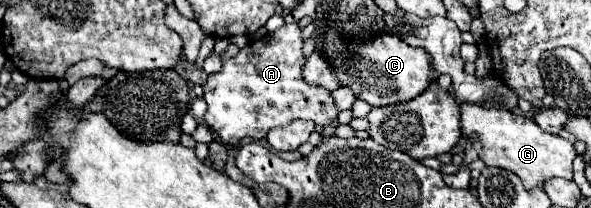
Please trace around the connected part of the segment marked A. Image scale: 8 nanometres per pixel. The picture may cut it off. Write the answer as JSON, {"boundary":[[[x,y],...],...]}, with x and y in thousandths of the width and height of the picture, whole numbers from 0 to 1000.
{"boundary":[[[482,115],[465,154],[421,202],[398,279],[381,288],[374,346],[357,356],[343,404],[350,606],[371,644],[377,692],[401,702],[415,654],[442,673],[459,615],[482,606],[506,567],[526,577],[536,606],[560,596],[570,577],[560,442],[513,394],[513,298],[513,192],[503,115]]]}

